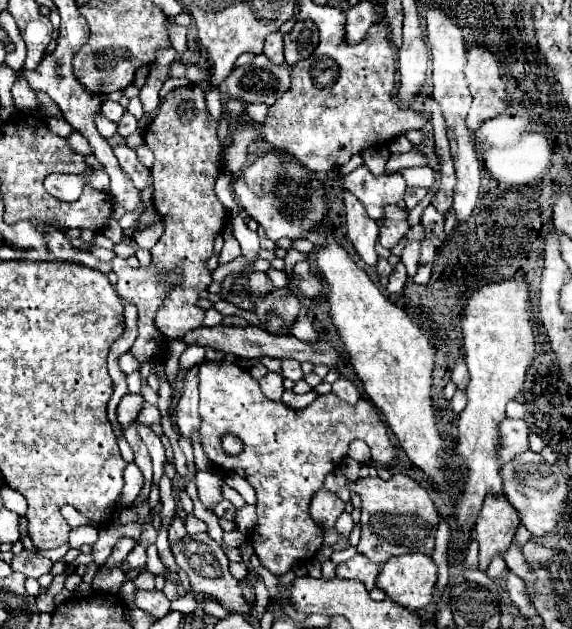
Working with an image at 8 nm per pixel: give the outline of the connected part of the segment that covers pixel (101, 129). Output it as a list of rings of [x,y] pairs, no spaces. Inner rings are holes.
[[[100,109],[94,113],[94,125],[96,125],[96,129],[98,129],[98,133],[102,135],[102,137],[114,137],[116,135],[116,123],[112,123],[112,121],[108,121],[102,113],[100,113]]]

